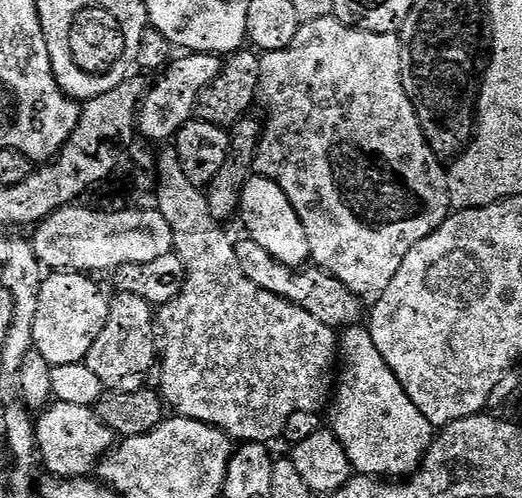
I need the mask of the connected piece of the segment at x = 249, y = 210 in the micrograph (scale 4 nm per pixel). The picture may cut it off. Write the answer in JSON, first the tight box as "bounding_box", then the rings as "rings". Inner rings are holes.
{"bounding_box":[239,174,311,267],"rings":[[[253,174],[253,177],[250,175],[244,181],[239,212],[243,214],[249,230],[248,237],[258,242],[277,260],[285,265],[302,267],[311,258],[310,239],[307,238],[307,230],[298,212],[291,206],[286,192],[269,177]]]}

